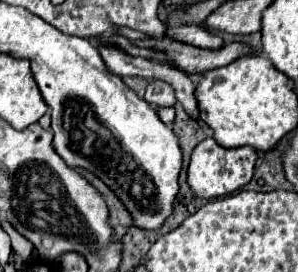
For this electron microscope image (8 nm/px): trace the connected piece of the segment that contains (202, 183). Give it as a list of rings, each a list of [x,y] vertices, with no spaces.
[[[213,138],[203,140],[191,154],[187,184],[199,198],[219,198],[243,188],[253,178],[257,152],[253,148],[221,148]]]

